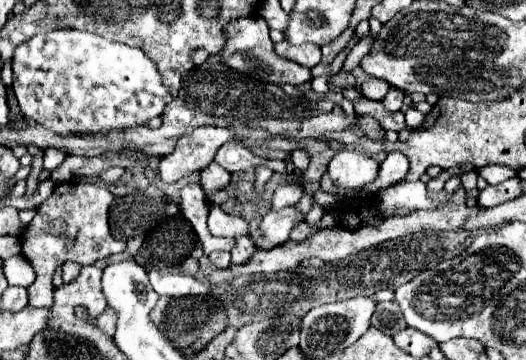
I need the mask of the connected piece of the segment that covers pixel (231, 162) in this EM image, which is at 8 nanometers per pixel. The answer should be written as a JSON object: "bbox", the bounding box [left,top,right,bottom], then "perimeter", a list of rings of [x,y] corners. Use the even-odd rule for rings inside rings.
{"bbox":[214,143,266,173],"perimeter":[[[232,143],[232,145],[222,145],[222,149],[216,153],[214,161],[218,165],[222,165],[226,171],[230,173],[242,173],[252,169],[254,165],[266,163],[262,157],[254,155],[252,151],[248,151],[242,143]]]}

